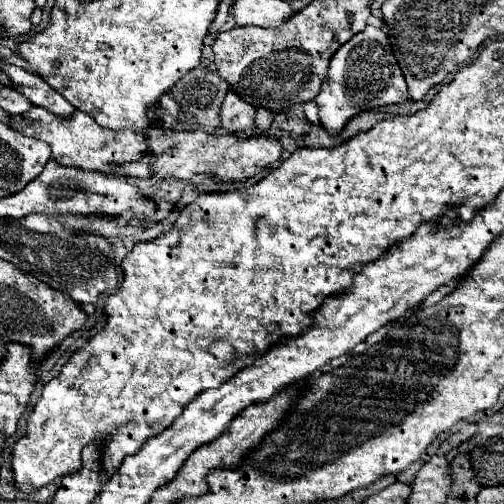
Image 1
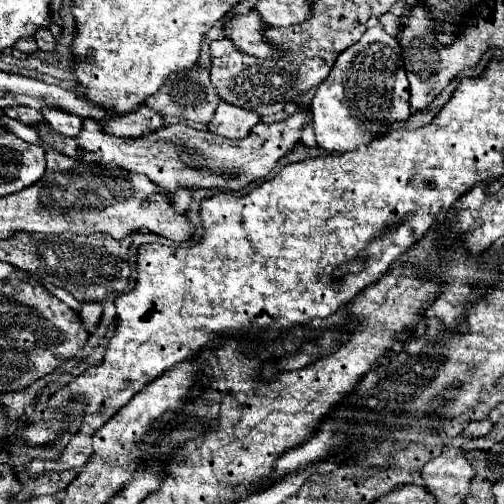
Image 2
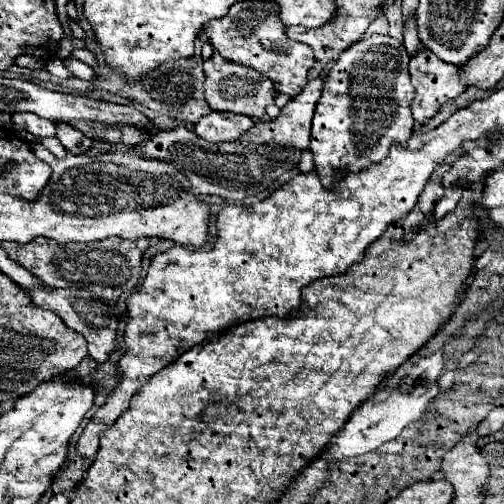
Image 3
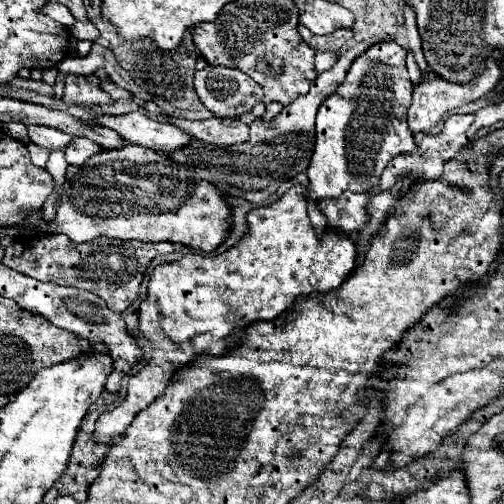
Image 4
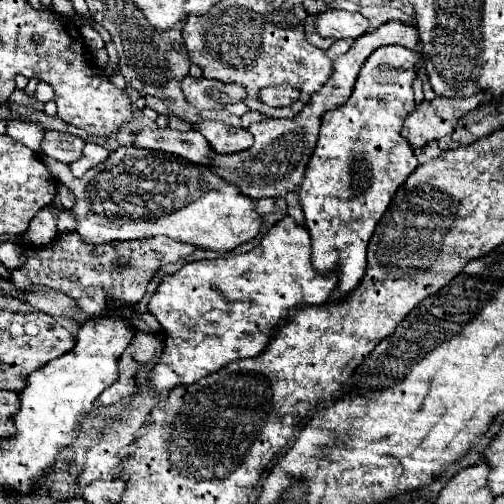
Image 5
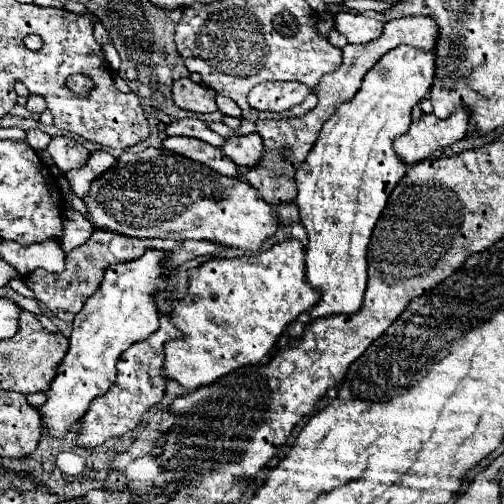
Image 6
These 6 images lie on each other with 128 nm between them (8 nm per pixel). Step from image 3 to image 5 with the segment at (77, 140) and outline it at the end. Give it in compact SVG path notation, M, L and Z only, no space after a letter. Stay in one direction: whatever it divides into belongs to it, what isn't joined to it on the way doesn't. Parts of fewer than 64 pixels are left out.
M86 144L86 146L84 146L82 158L80 158L78 162L70 164L70 170L72 170L72 174L74 174L76 178L82 178L90 168L102 164L102 162L108 158L108 154L110 154L110 152L108 152L104 146L98 146L98 144Z

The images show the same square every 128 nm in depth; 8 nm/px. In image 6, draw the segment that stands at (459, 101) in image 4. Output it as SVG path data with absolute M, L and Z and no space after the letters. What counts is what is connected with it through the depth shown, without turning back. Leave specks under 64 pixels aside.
M458 108L448 120L438 120L434 114L422 116L410 130L394 140L396 156L406 164L416 164L430 158L434 152L462 140L468 130L468 112Z

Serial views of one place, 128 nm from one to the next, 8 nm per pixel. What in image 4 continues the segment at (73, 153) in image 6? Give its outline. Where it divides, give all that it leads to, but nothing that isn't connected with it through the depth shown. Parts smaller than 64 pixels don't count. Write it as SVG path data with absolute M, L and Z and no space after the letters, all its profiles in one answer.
M28 126L28 134L34 144L48 148L48 150L64 150L74 140L74 136L68 136L56 128L48 128L48 126Z

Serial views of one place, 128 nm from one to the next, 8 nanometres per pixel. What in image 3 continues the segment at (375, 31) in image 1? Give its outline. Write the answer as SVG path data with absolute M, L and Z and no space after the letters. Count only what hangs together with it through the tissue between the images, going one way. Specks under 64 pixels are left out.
M374 34L368 40L360 40L344 50L338 62L330 68L322 96L316 106L310 142L310 150L314 154L314 170L328 190L334 188L338 176L344 176L348 172L360 172L372 164L378 164L388 156L388 150L392 146L404 146L410 140L414 126L414 118L410 114L414 88L410 84L408 62L410 56L398 40Z

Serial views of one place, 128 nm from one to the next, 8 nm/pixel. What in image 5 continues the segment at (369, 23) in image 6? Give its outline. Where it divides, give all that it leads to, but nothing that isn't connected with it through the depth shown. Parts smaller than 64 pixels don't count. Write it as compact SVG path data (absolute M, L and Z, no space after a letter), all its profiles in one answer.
M328 10L314 16L316 30L320 36L330 38L358 38L368 32L368 20L358 12L346 10Z

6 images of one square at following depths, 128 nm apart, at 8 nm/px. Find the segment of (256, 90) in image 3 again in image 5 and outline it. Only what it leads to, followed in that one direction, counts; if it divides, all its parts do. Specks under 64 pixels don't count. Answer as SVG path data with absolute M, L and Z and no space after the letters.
M186 76L184 82L180 82L180 88L186 100L198 110L224 108L226 104L240 102L246 96L246 90L238 84L224 84L218 80L192 78L192 76Z

